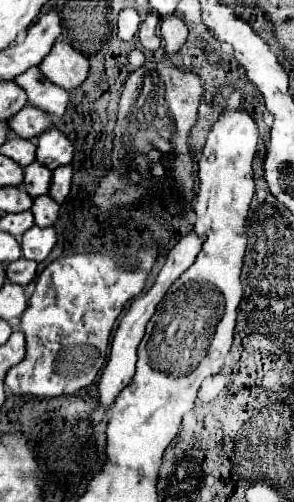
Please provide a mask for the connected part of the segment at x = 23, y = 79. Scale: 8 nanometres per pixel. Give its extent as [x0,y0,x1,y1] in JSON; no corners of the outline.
[16,67,68,117]

